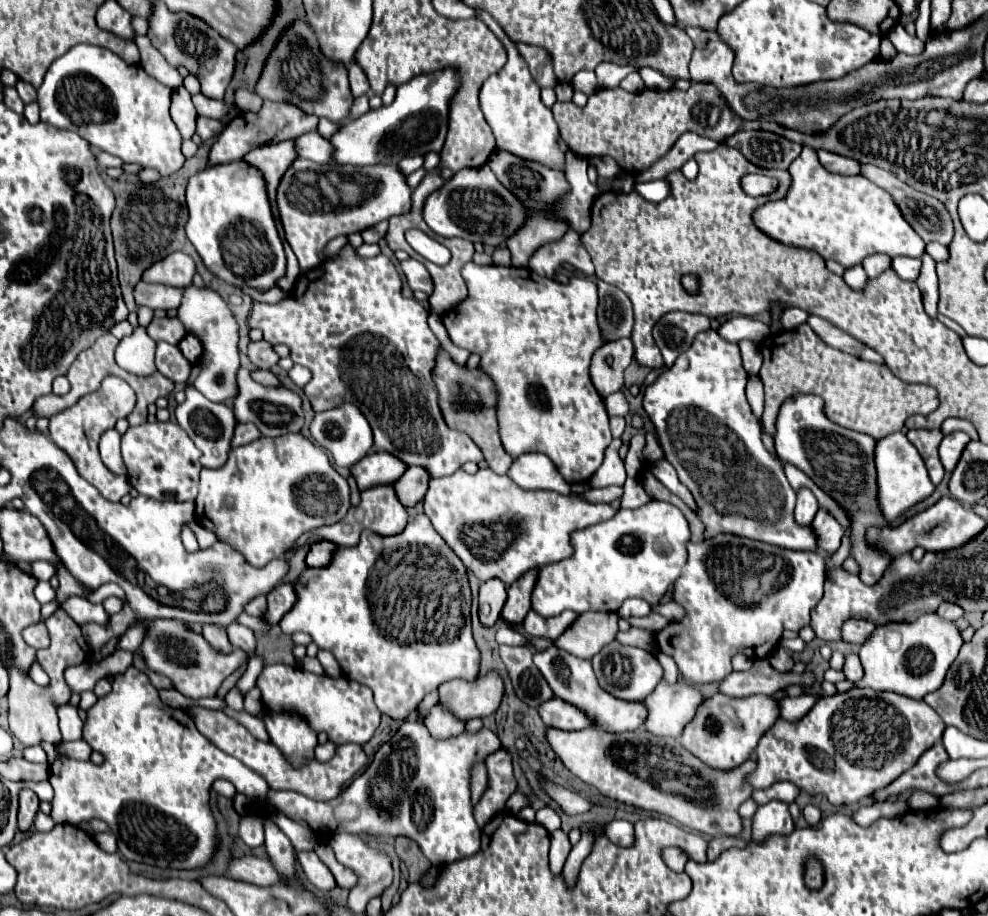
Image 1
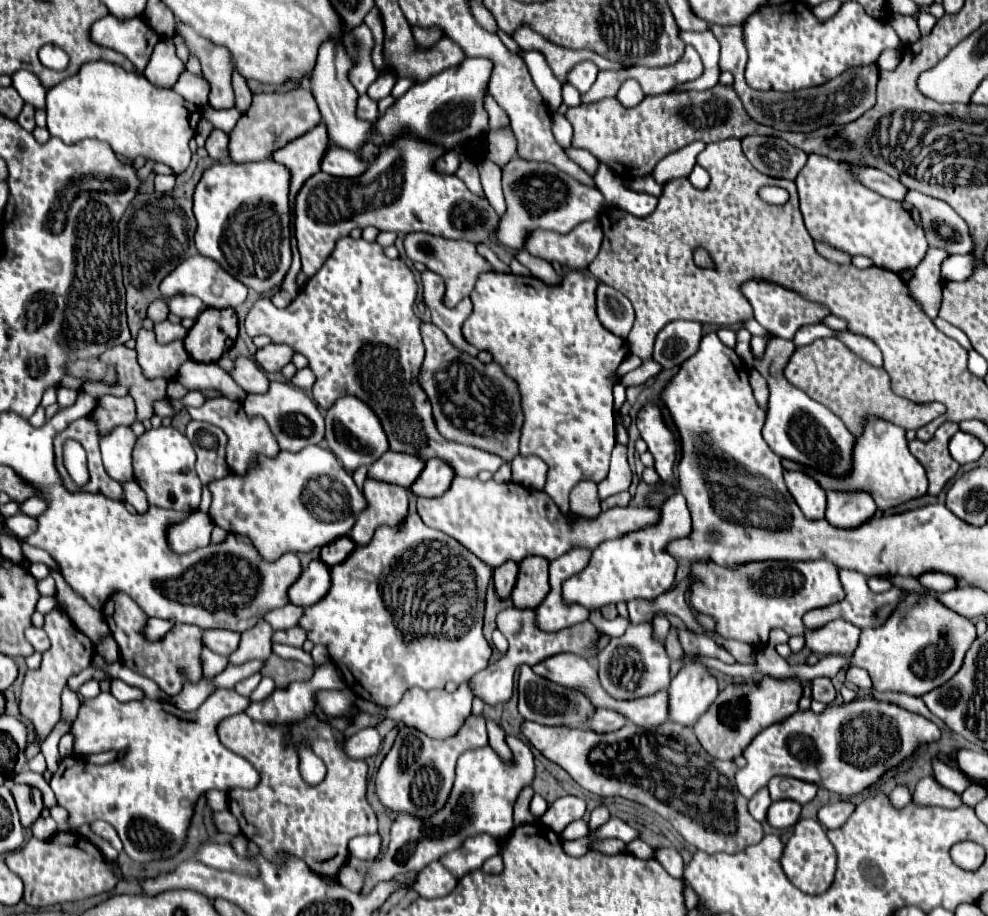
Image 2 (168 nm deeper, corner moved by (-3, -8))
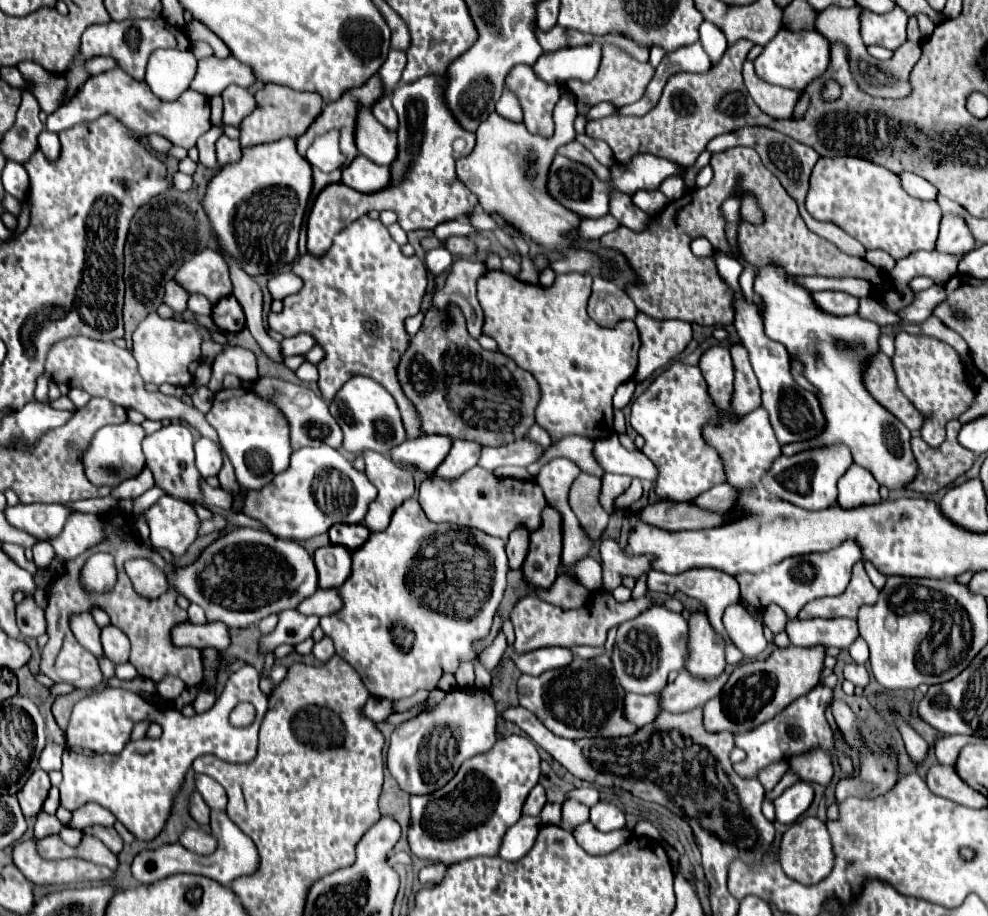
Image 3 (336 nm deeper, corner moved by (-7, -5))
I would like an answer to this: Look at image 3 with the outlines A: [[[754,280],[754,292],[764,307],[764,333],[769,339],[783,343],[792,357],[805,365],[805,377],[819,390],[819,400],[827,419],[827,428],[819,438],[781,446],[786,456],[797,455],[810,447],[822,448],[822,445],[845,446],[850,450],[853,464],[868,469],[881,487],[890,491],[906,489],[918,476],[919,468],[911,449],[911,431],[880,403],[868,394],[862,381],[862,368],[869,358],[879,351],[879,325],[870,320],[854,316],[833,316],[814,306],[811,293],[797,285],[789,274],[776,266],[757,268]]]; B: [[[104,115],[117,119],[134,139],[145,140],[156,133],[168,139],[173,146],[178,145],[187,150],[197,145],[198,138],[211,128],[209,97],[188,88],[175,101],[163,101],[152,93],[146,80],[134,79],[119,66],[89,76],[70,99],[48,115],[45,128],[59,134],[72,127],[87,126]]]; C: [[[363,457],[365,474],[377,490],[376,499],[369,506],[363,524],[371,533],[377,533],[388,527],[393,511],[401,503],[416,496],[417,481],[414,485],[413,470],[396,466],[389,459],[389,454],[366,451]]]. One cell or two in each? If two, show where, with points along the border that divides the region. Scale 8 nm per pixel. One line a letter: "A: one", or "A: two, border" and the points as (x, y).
A: one
B: one
C: one

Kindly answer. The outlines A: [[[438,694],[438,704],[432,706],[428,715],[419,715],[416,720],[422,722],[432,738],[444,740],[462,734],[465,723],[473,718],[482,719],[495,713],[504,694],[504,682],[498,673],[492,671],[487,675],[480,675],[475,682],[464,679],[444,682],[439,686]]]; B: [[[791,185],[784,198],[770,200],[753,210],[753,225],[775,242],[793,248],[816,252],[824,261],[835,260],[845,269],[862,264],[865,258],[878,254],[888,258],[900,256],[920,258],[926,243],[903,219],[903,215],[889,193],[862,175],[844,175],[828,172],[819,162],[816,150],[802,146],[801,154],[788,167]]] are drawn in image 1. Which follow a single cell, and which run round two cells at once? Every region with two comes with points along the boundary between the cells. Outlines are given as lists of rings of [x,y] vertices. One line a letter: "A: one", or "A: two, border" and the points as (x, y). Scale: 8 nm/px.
A: two, border (438, 704), (446, 707), (464, 723)
B: one

